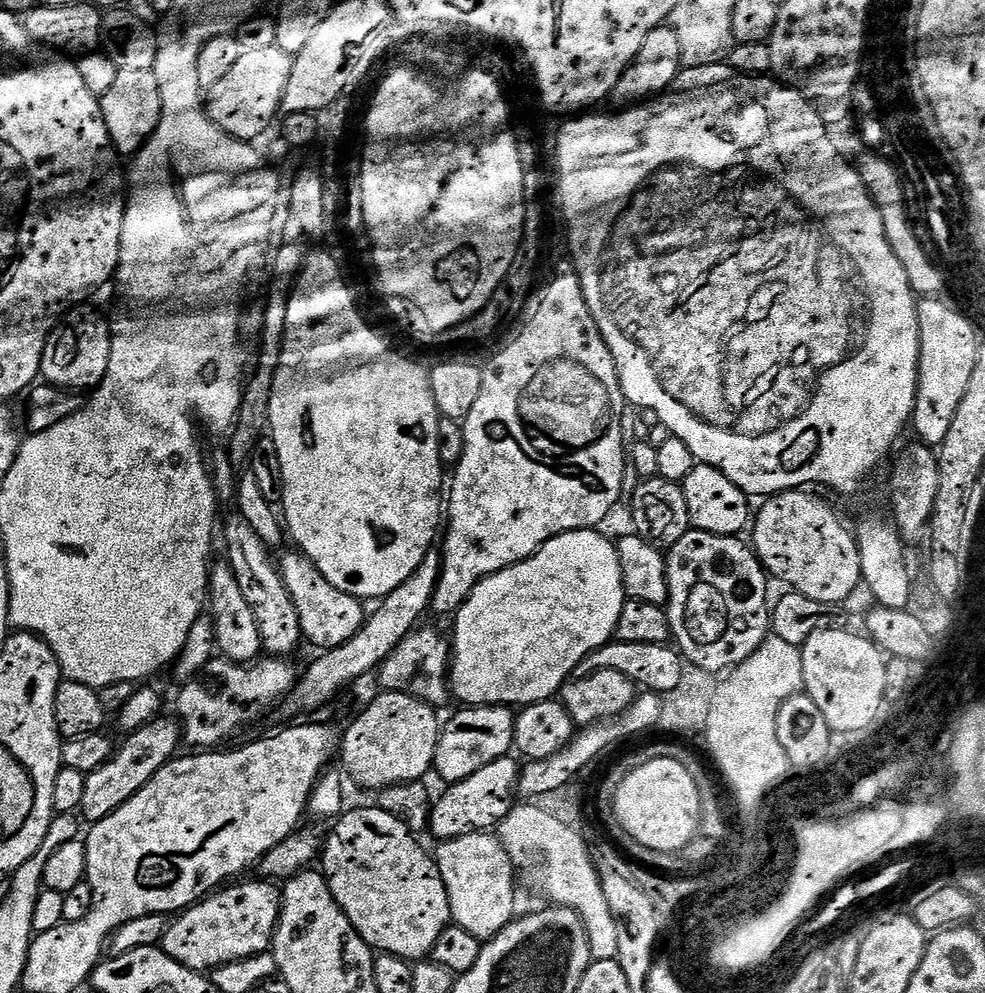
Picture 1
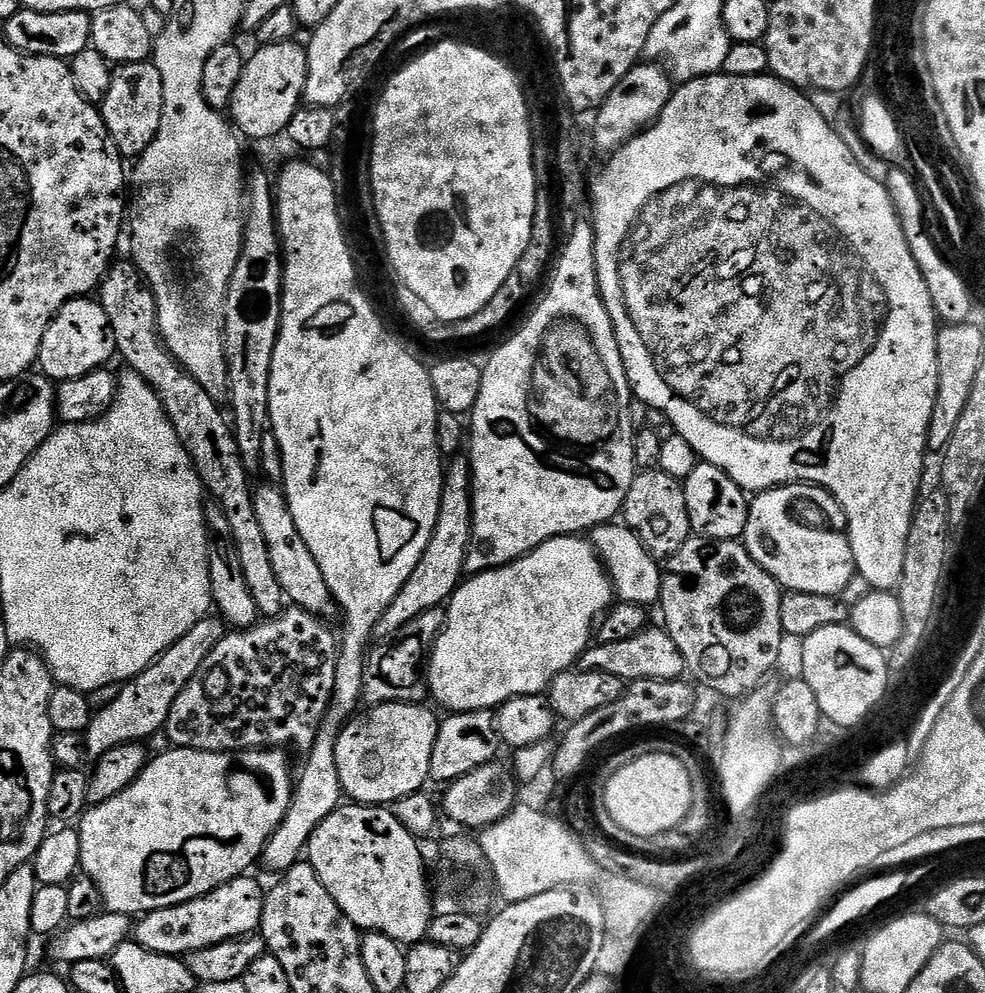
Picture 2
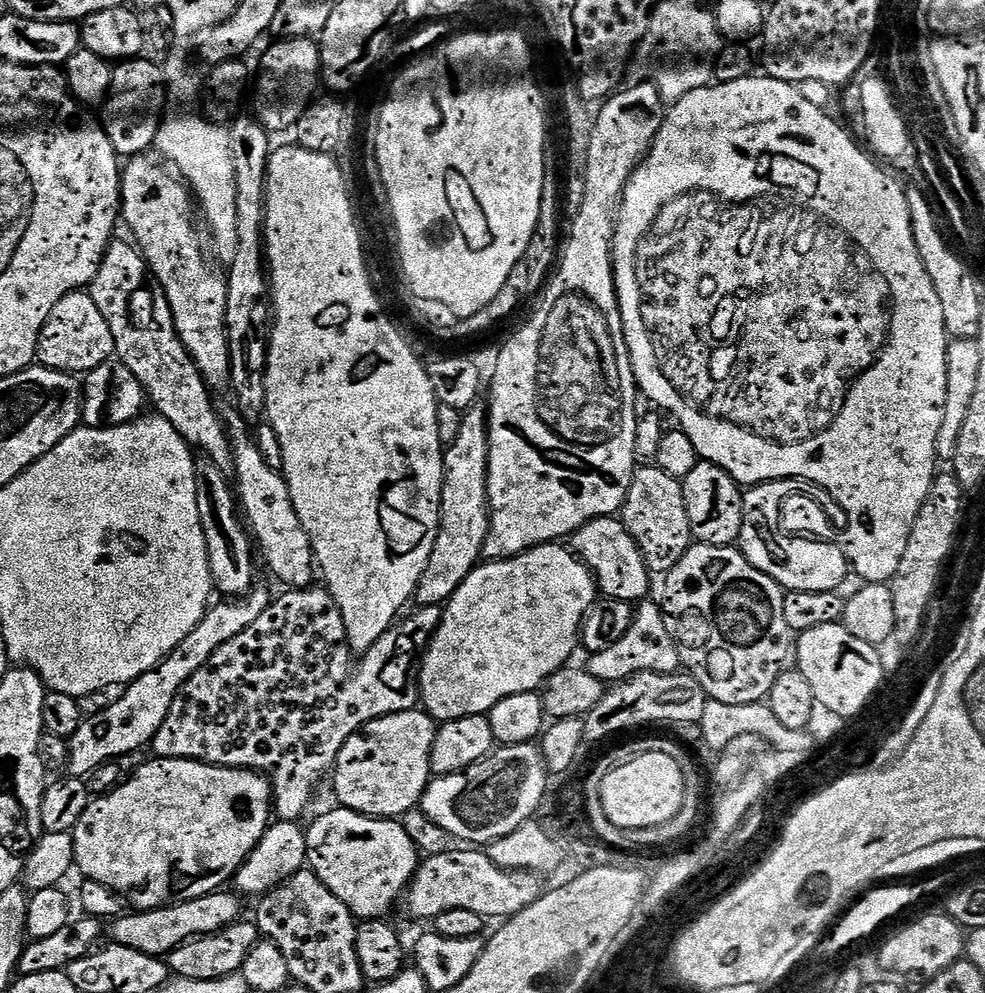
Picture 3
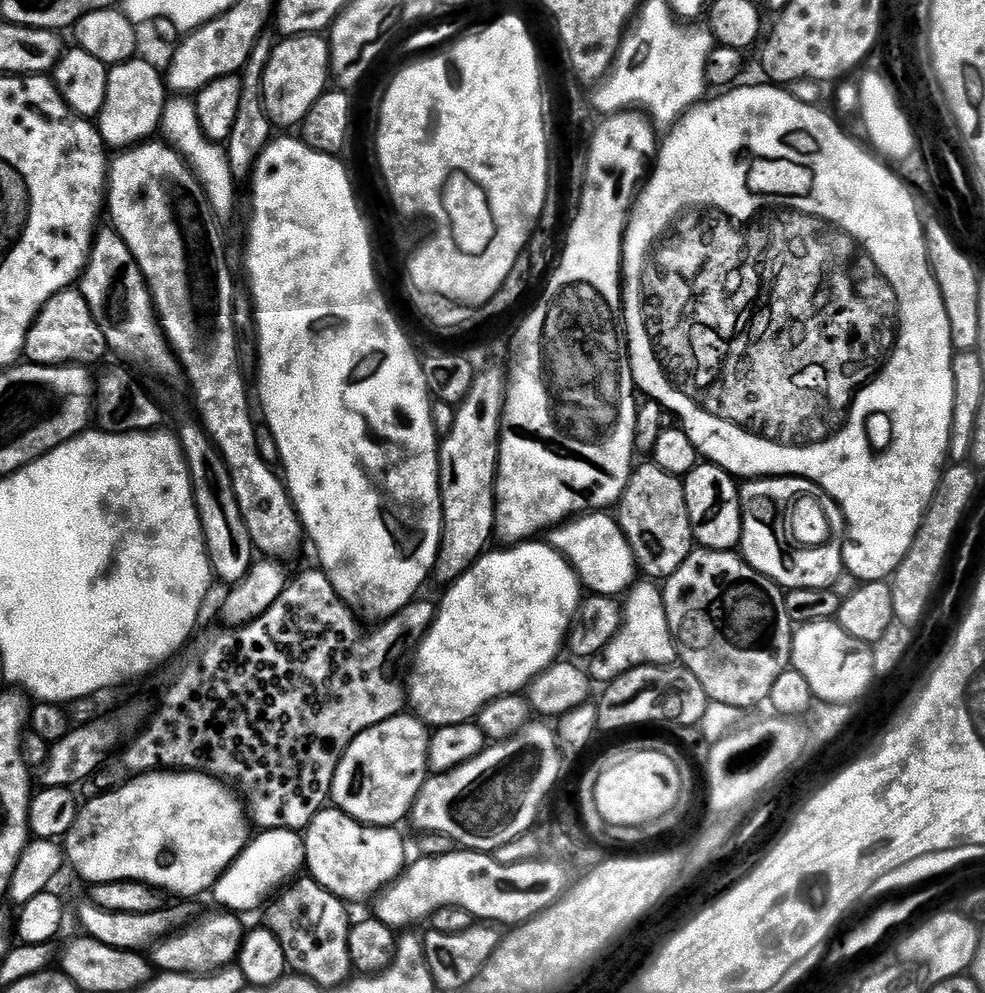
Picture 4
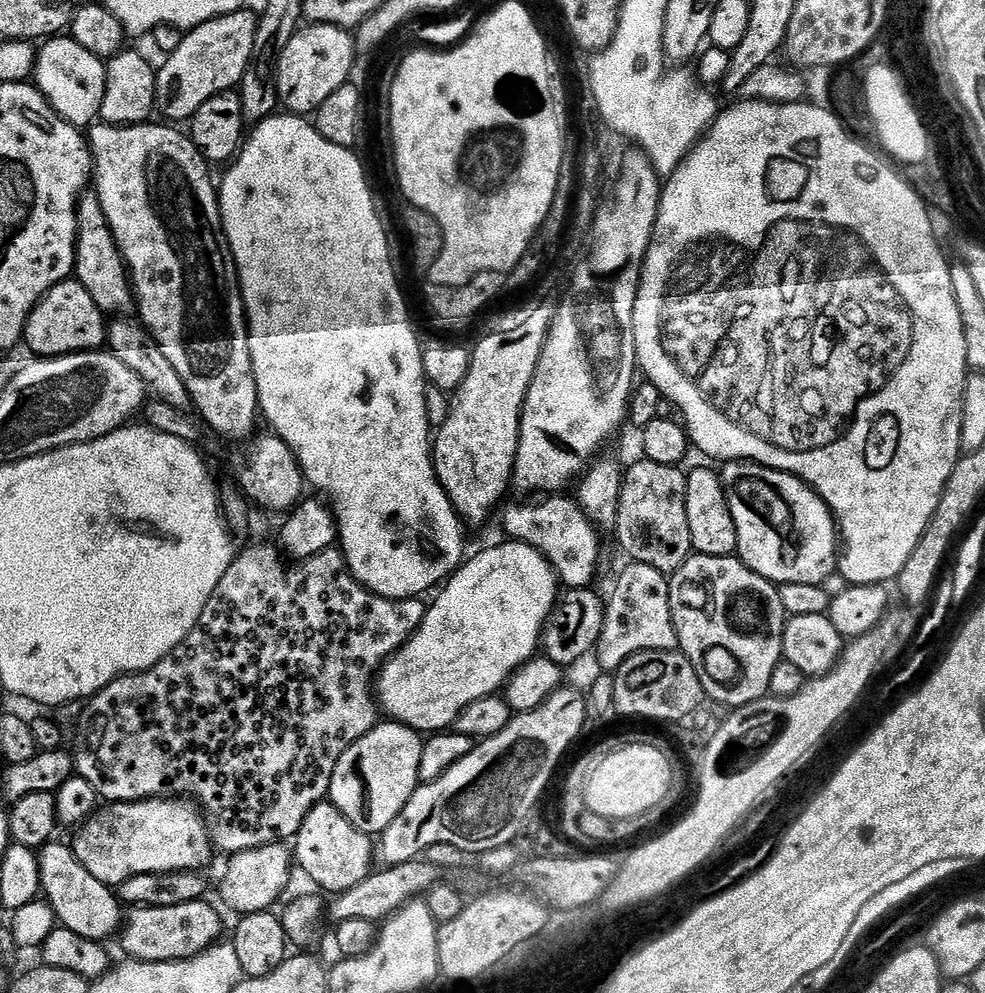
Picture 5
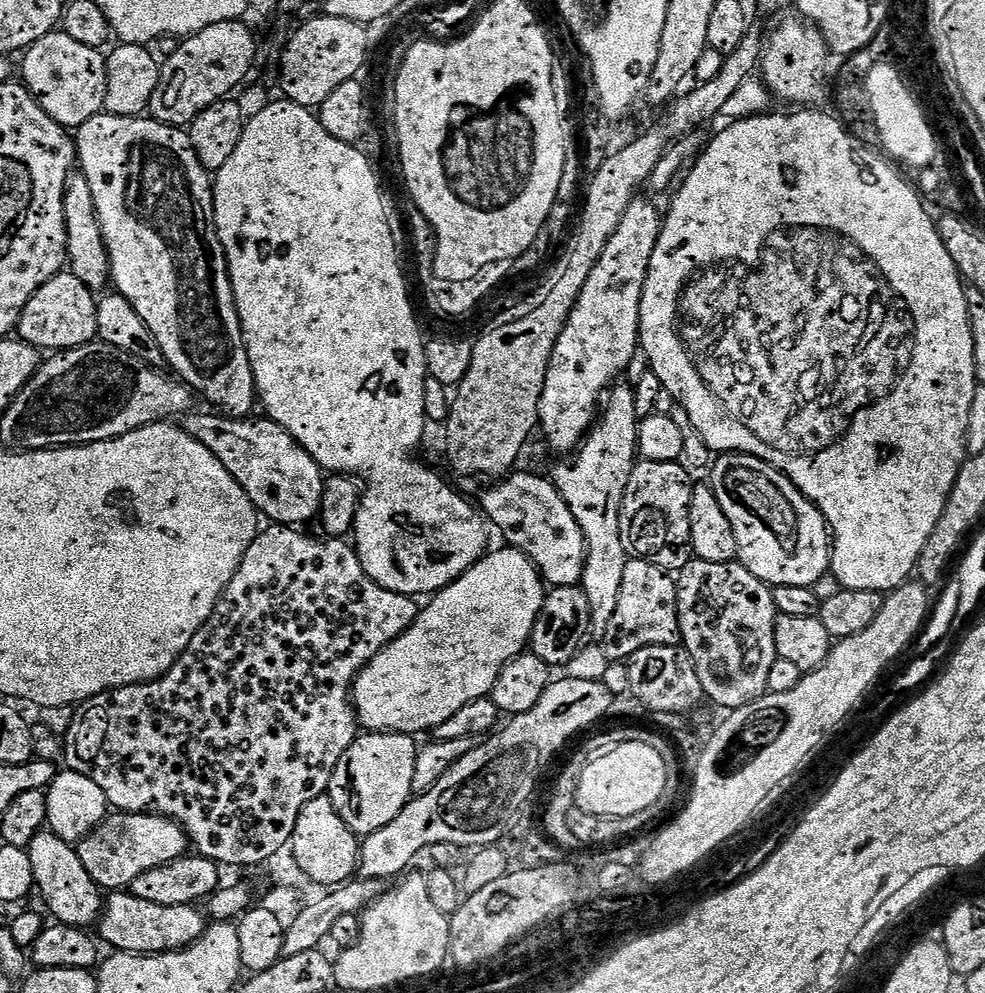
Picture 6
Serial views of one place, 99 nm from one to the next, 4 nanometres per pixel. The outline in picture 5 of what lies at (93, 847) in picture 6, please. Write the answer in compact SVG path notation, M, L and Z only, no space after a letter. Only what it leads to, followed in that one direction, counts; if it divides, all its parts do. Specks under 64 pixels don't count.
M184 798L105 803L75 829L76 837L70 840L72 852L98 882L109 886L138 874L204 870L214 853L213 838L205 817L187 803L191 804Z

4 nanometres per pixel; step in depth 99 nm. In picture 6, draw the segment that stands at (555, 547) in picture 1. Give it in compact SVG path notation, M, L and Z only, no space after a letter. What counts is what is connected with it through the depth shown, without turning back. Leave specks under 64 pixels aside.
M500 546L500 549L489 551L481 560L470 570L466 570L455 582L450 586L446 586L441 592L435 593L421 607L419 616L416 621L409 626L407 632L403 632L393 644L389 644L384 648L361 670L359 676L356 677L356 683L352 689L352 699L356 705L356 714L361 725L365 724L368 732L402 732L405 734L417 734L416 732L424 732L427 730L435 730L439 724L446 722L446 718L458 714L458 710L462 710L462 706L466 706L470 702L474 702L478 698L489 695L494 686L494 682L509 662L516 656L521 655L529 647L532 631L534 630L534 622L538 618L538 614L544 605L544 597L546 595L546 585L540 575L539 570L532 565L530 558L526 554L522 554L516 548Z

